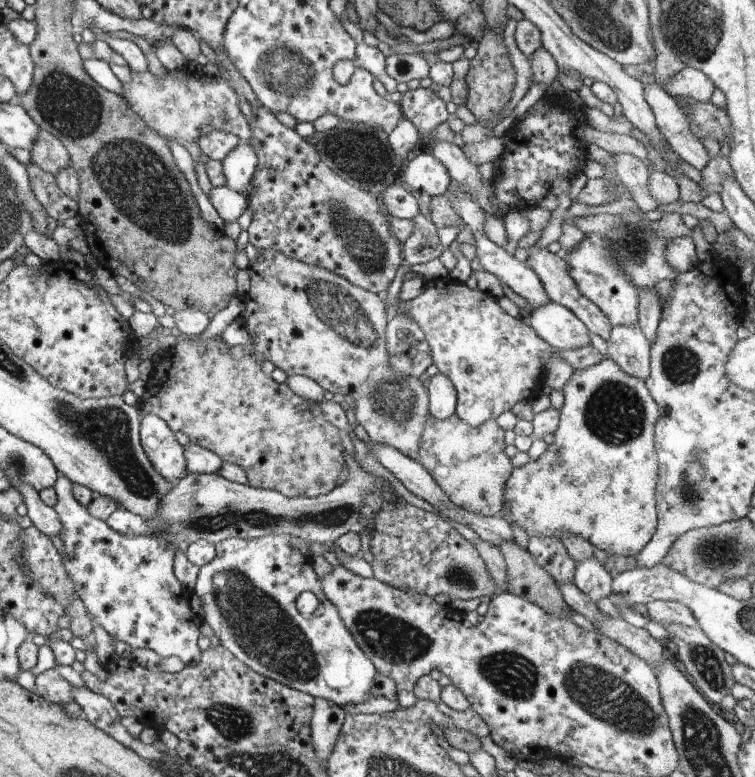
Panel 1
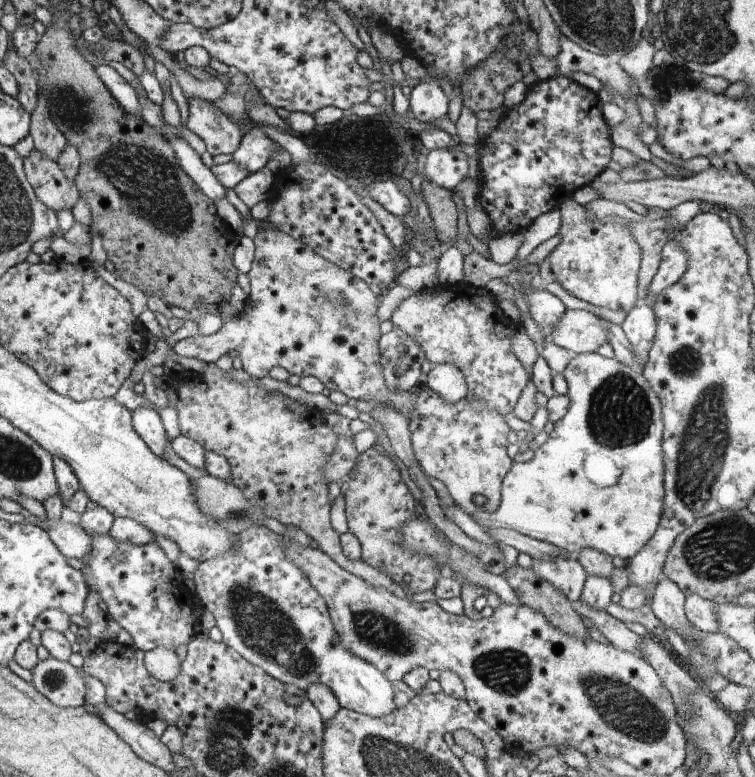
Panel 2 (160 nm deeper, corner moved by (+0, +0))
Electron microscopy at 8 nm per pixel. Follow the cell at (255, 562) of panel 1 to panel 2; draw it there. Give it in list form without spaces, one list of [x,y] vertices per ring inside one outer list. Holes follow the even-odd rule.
[[[253,524],[239,533],[237,536],[237,543],[239,546],[236,549],[231,549],[222,556],[216,557],[215,559],[208,559],[207,561],[200,563],[194,573],[197,596],[200,598],[204,608],[212,612],[216,620],[215,626],[217,626],[220,629],[220,632],[223,633],[223,643],[236,650],[236,652],[248,660],[248,662],[251,662],[257,667],[263,668],[270,676],[281,680],[283,683],[294,685],[301,691],[305,691],[310,684],[324,683],[327,687],[332,689],[332,692],[336,695],[336,698],[339,700],[342,707],[355,710],[356,712],[371,717],[388,716],[391,712],[394,712],[394,709],[398,706],[394,702],[396,688],[391,683],[391,680],[383,672],[380,672],[376,666],[362,660],[340,642],[336,629],[333,627],[327,604],[316,592],[316,589],[312,588],[305,573],[286,556],[285,543],[283,542],[282,536],[278,536],[278,534],[273,533],[262,524]]]

